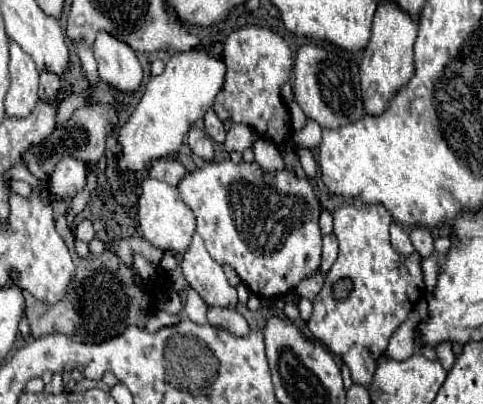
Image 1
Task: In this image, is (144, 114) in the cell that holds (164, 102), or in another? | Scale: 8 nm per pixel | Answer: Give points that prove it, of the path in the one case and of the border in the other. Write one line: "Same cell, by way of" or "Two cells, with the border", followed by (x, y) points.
Same cell, by way of (142, 112)

